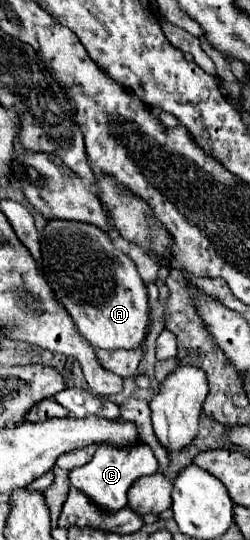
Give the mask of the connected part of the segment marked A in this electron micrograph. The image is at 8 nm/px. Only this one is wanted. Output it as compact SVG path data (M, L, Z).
M48 221L42 237L42 269L56 299L94 349L142 349L150 331L148 293L136 265L98 227L76 221Z

